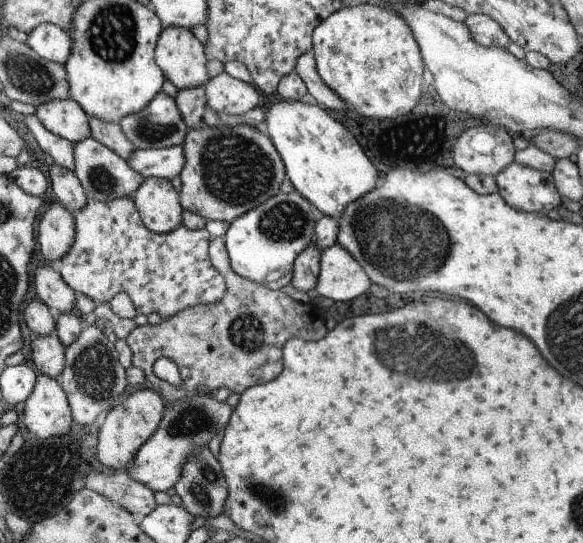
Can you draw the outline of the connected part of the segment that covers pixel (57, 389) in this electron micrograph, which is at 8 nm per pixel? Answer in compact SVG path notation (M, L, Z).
M41 373L34 392L24 404L24 424L38 438L67 434L73 416L67 393L58 379Z

